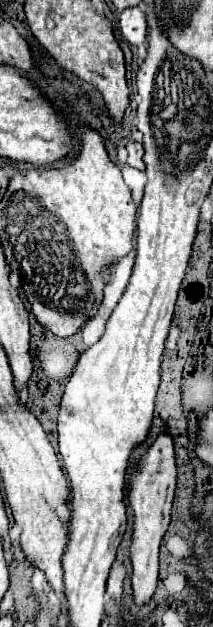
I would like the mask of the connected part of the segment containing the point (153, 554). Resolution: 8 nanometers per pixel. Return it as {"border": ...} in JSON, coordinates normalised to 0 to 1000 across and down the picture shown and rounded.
{"border":[[[761,689],[685,715],[638,746],[601,759],[601,804],[629,820],[629,842],[610,858],[610,900],[620,900],[620,954],[638,967],[676,967],[714,957],[742,928],[742,874],[751,861],[798,836],[798,810],[826,778],[826,743],[817,743],[817,699]]]}

